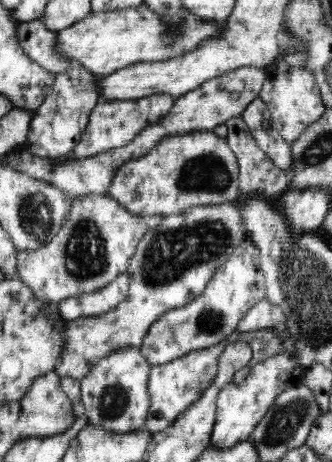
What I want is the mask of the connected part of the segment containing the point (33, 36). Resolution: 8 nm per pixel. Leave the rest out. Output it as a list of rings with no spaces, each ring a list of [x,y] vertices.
[[[36,19],[28,22],[18,22],[17,41],[20,48],[41,67],[54,73],[55,75],[76,66],[71,60],[66,60],[55,52],[53,42],[57,31],[48,30],[48,27]]]

